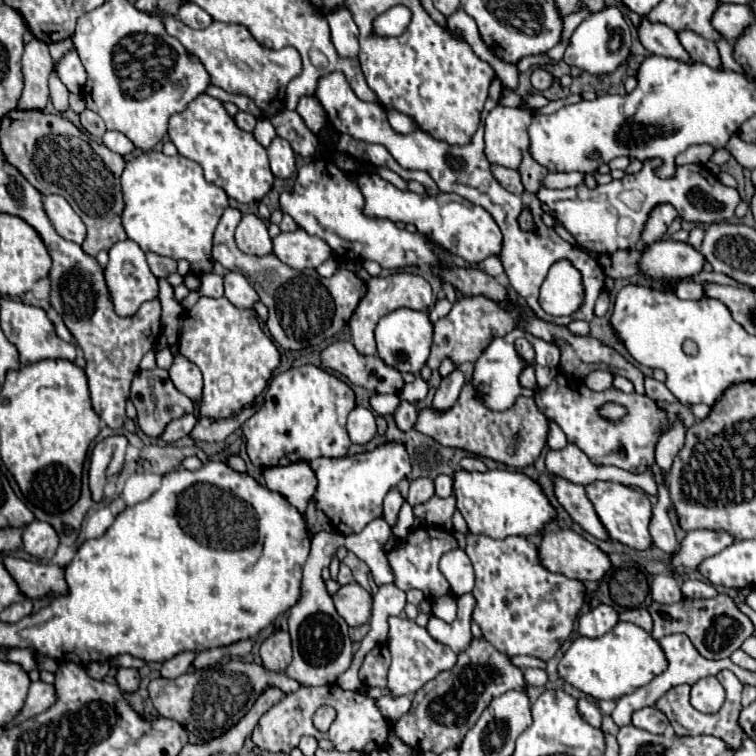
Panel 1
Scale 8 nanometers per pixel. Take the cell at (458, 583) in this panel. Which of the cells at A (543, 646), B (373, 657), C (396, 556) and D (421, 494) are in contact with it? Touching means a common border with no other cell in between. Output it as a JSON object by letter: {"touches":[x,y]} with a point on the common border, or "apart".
{"A":{"touches":[472,569]},"B":"apart","C":{"touches":[441,571]},"D":"apart"}

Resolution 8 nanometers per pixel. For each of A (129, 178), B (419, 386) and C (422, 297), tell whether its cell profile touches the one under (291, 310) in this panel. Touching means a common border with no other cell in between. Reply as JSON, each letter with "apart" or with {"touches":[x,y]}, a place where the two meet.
{"A":{"touches":[213,234]},"B":"apart","C":{"touches":[357,303]}}

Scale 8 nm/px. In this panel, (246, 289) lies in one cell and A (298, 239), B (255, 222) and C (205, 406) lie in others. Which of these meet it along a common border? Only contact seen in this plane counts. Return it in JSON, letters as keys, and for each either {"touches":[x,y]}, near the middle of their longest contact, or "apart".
{"A":"apart","B":"apart","C":{"touches":[235,305]}}

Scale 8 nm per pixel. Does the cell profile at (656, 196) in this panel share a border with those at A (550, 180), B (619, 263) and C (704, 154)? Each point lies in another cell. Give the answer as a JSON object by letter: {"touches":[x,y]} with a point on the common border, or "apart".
{"A":{"touches":[562,188]},"B":{"touches":[618,250]},"C":{"touches":[690,164]}}

